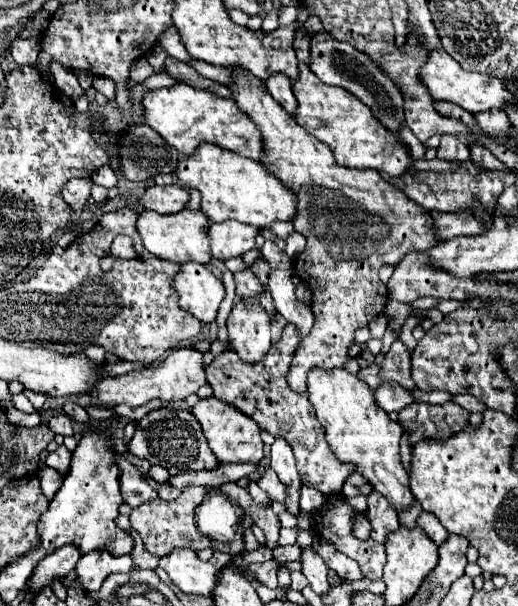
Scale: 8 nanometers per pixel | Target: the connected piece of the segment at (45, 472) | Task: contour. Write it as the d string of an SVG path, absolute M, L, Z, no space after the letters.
M45 466L41 468L39 472L39 478L41 478L41 488L43 488L43 494L51 500L55 496L55 492L61 488L61 482L63 482L63 474L57 474L57 470Z

